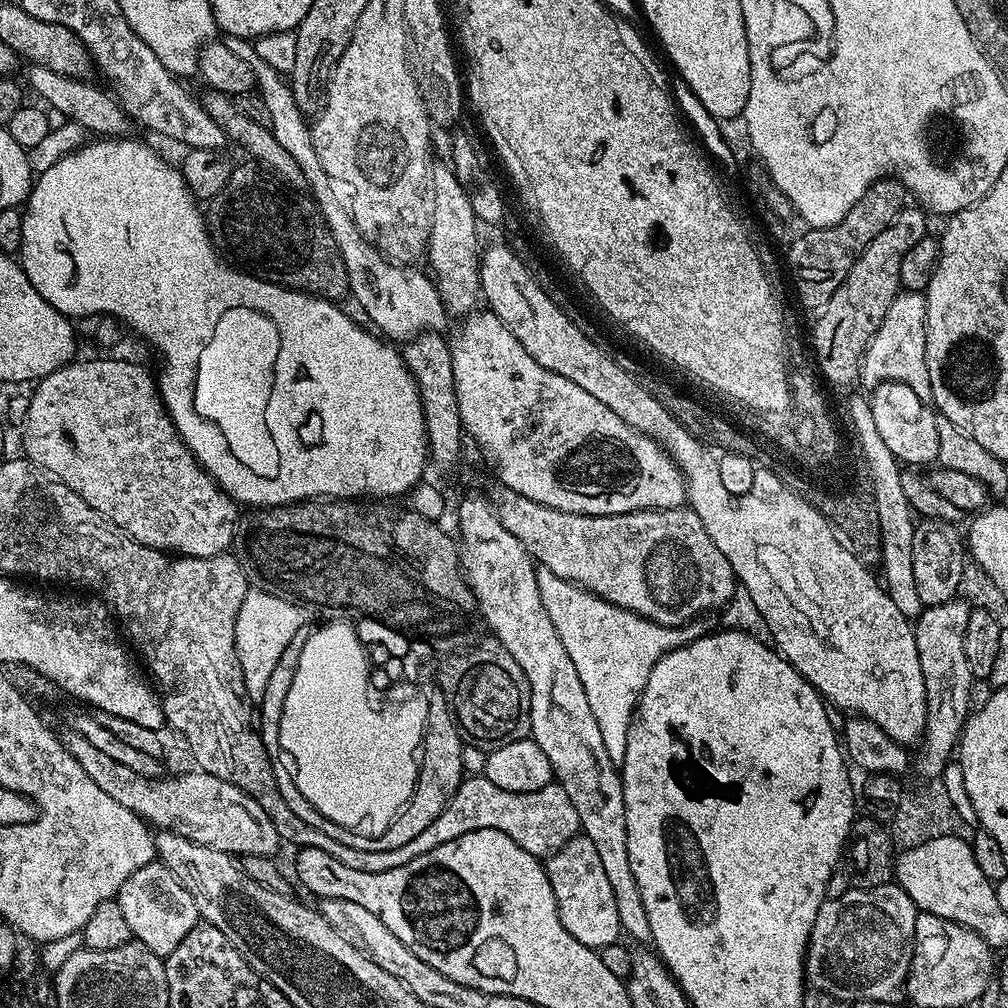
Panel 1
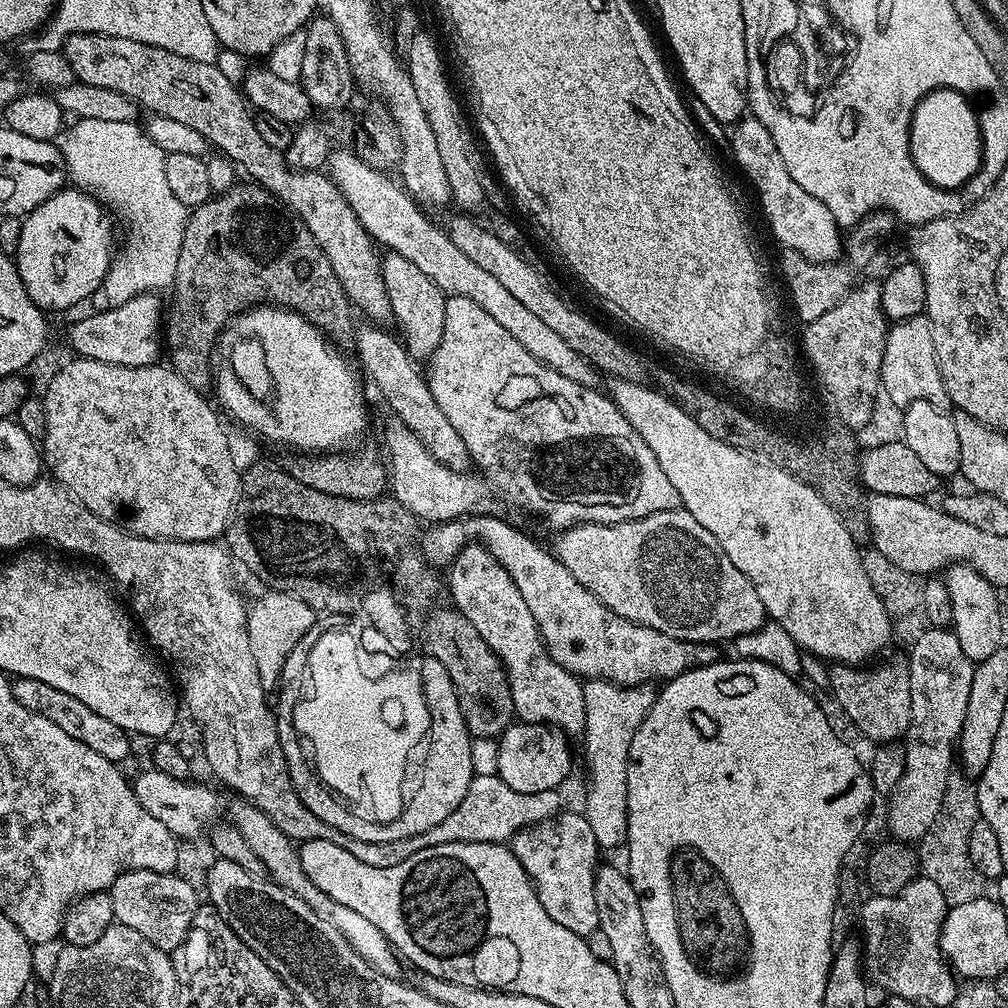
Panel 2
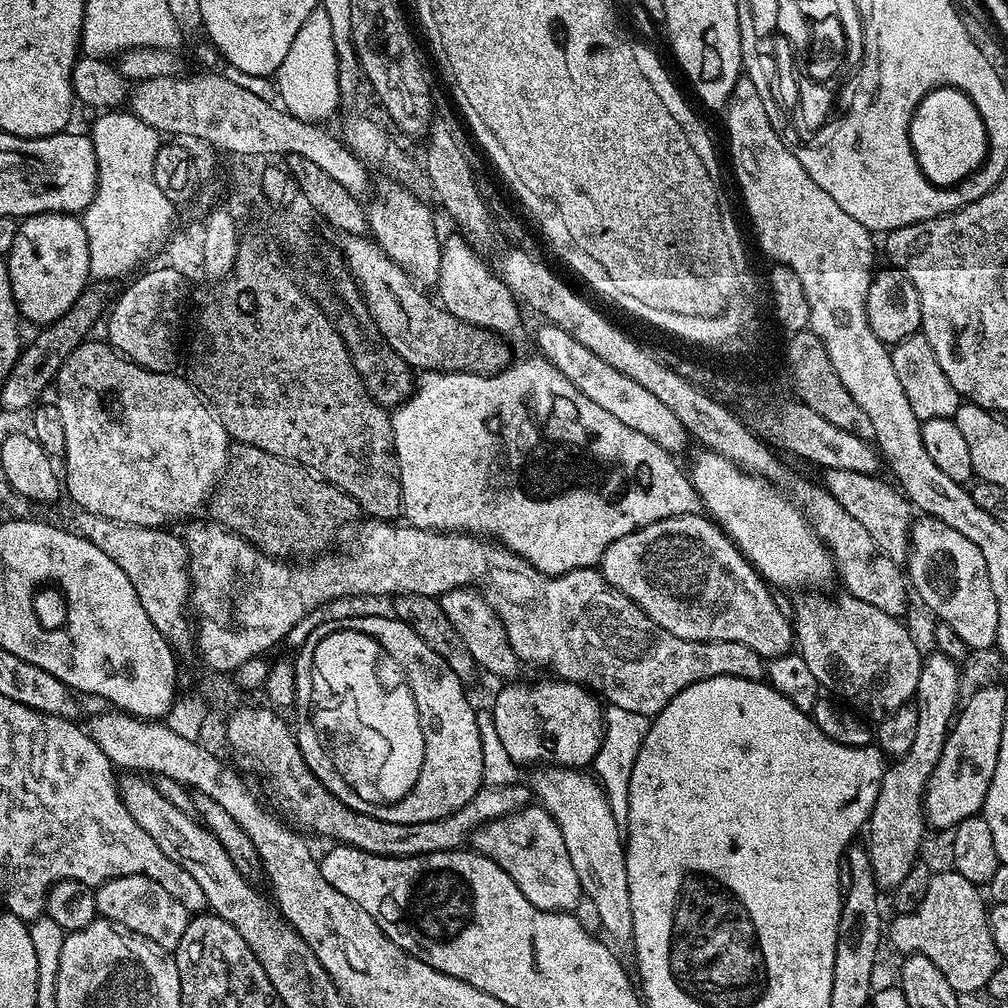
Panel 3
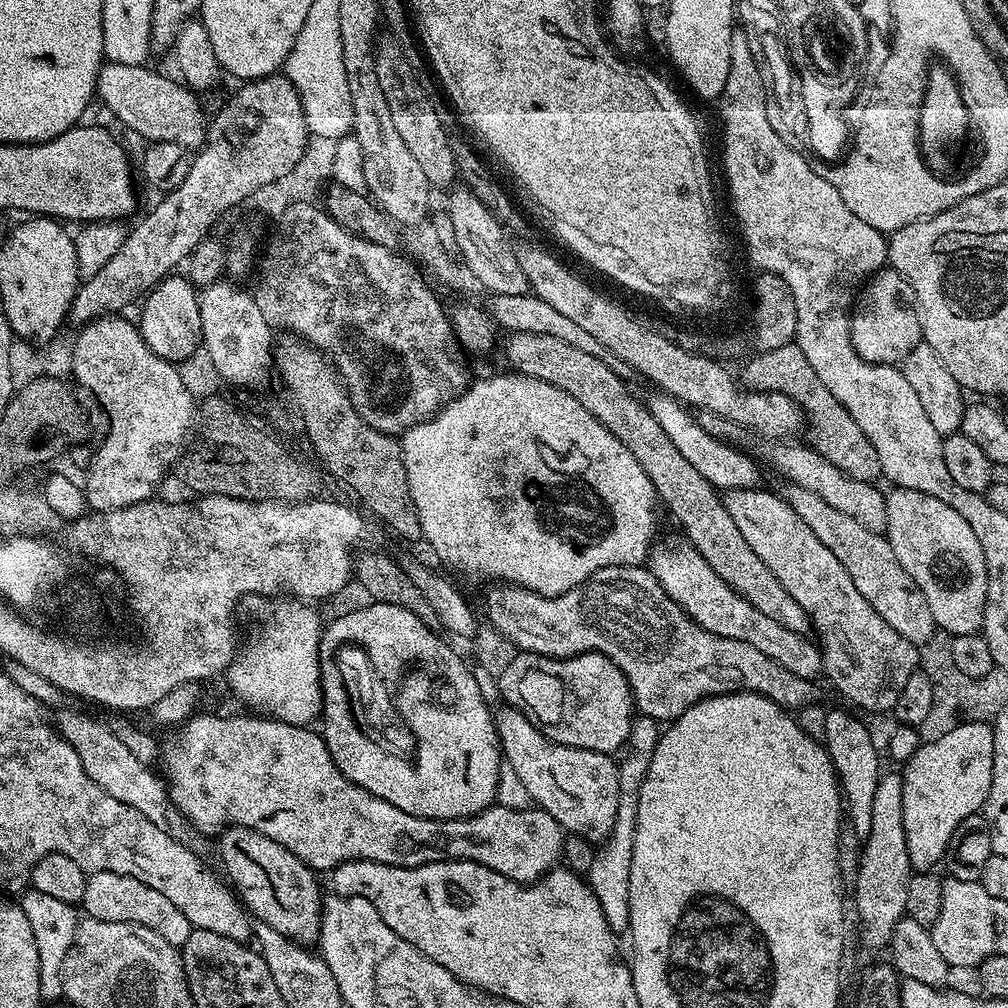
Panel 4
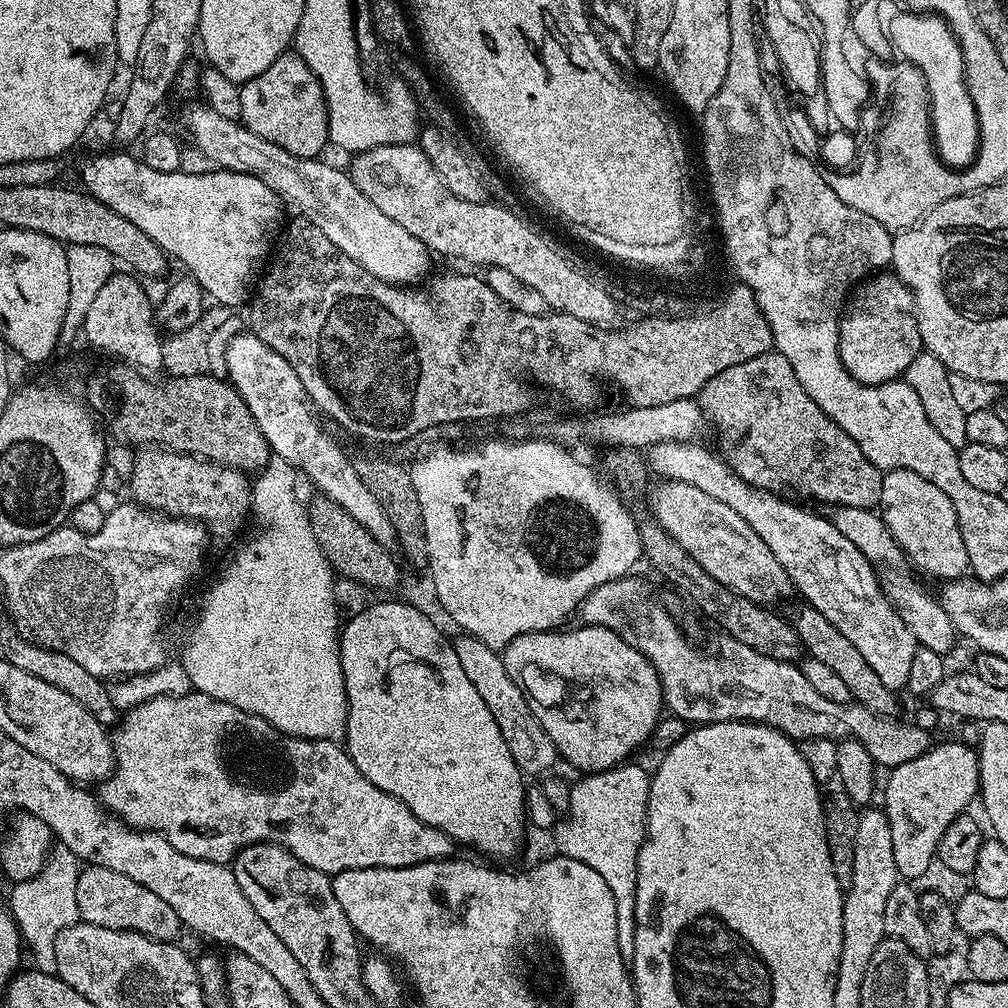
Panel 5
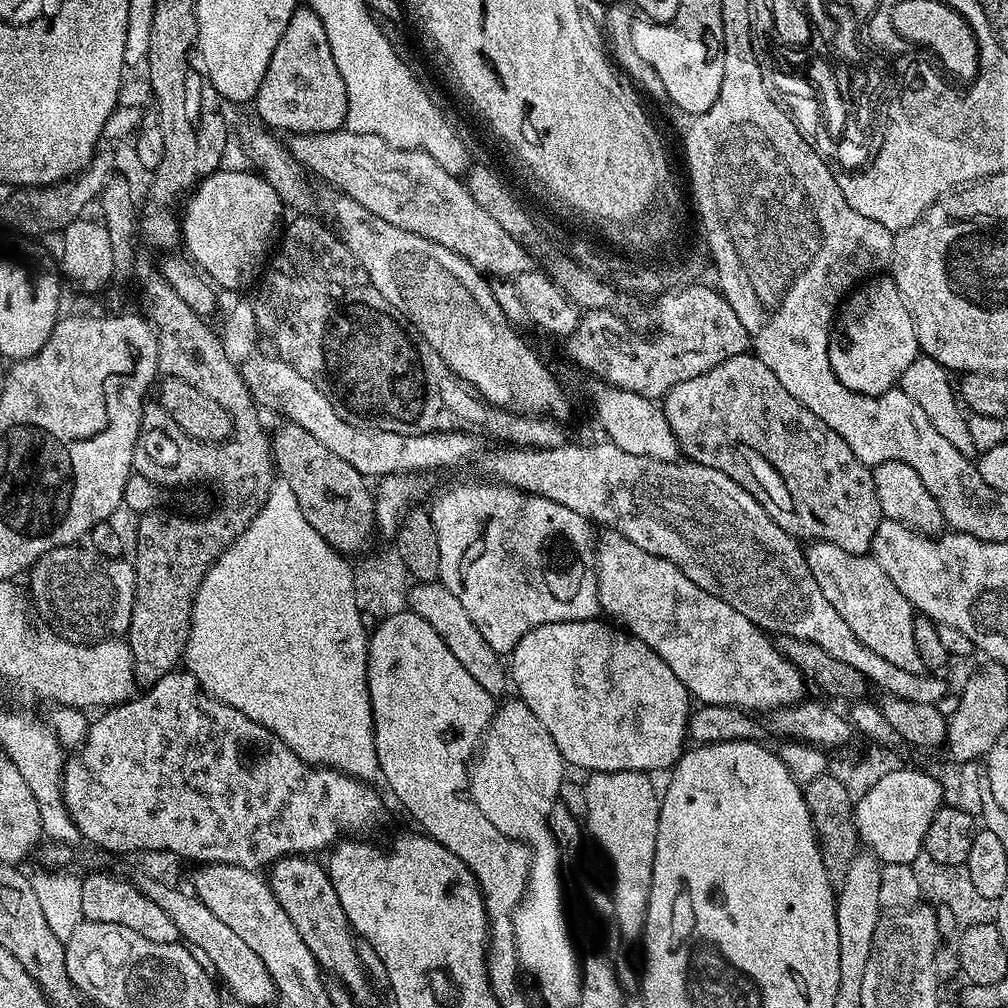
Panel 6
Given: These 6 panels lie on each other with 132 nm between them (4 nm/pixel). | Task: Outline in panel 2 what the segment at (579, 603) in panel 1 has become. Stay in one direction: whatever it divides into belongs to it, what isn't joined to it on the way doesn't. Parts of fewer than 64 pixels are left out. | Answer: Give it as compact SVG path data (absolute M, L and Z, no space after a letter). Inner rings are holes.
M589 680L584 684L584 758L588 762L588 797L582 811L586 822L594 830L597 845L604 846L607 840L628 839L628 755L630 742L638 726L646 718L654 699L654 692L648 684L625 686L611 684L609 680Z

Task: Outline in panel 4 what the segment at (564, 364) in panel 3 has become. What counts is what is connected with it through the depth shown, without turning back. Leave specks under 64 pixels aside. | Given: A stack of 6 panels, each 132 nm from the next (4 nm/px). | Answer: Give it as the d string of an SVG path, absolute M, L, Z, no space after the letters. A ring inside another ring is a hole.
M667 394L655 395L647 397L646 400L648 410L654 416L654 422L658 422L662 430L666 430L666 438L674 442L674 447L680 451L682 458L686 458L686 462L690 462L690 466L694 466L694 470L698 470L698 474L706 478L706 482L710 482L718 490L754 488L761 483L761 465L755 459L750 460L739 447L709 434L694 416L692 418L688 414L689 409L674 397Z

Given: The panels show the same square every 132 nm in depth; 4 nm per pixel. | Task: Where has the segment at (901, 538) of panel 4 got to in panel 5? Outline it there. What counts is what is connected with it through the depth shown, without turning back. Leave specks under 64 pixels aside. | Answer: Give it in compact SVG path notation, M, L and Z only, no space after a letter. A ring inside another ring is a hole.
M905 468L884 473L878 511L896 539L896 545L904 552L907 563L912 563L918 571L939 582L961 579L969 571L966 542L962 542L954 502L950 502L934 482L926 482L922 474Z

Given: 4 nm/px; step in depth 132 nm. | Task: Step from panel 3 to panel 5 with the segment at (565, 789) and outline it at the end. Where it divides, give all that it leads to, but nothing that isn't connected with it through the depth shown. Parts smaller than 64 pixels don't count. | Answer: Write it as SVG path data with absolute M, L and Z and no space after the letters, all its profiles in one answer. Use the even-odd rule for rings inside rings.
M460 634L452 640L454 654L458 654L458 662L462 662L462 670L466 670L466 678L474 685L474 690L486 702L486 710L494 714L494 722L498 722L498 730L502 730L502 738L506 738L506 746L510 746L510 754L521 773L529 777L536 776L539 772L548 774L555 764L558 764L558 753L554 742L542 730L538 718L530 710L524 691L506 674L503 655L497 649L486 646L486 642L478 642L478 638L467 634Z

